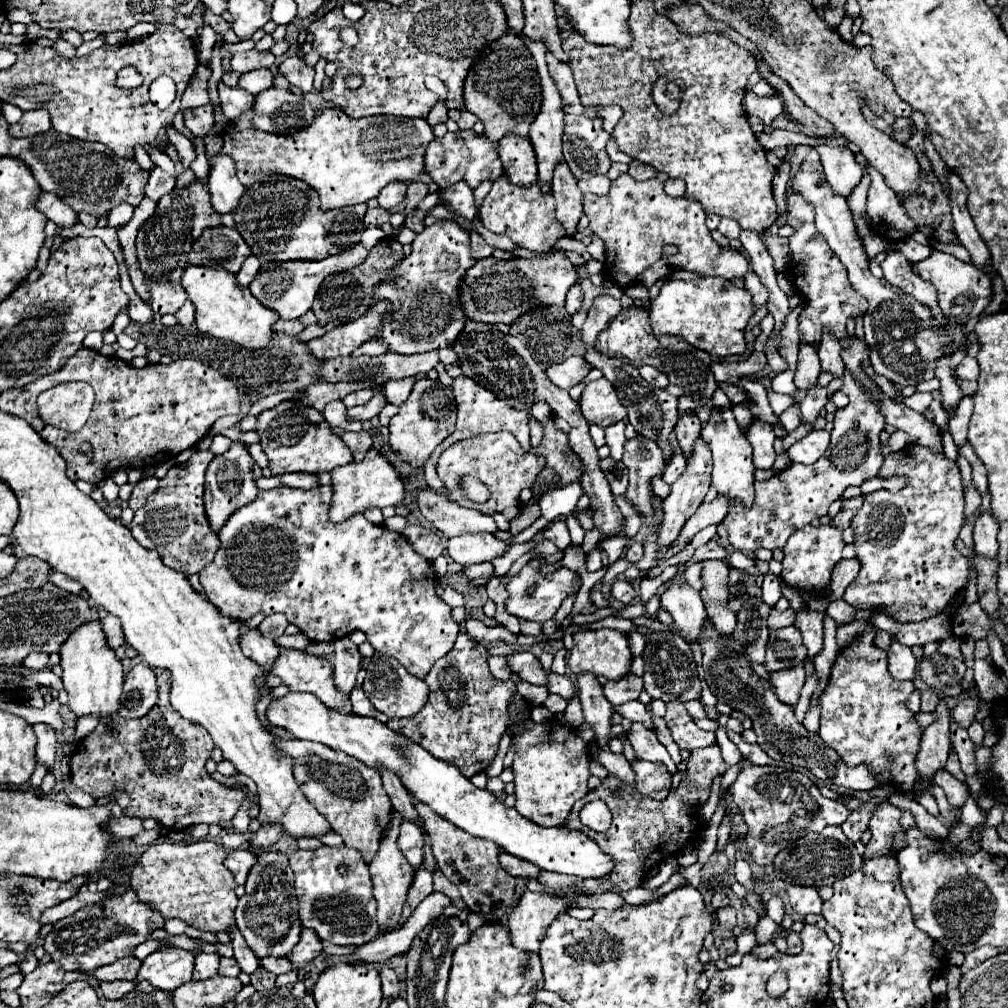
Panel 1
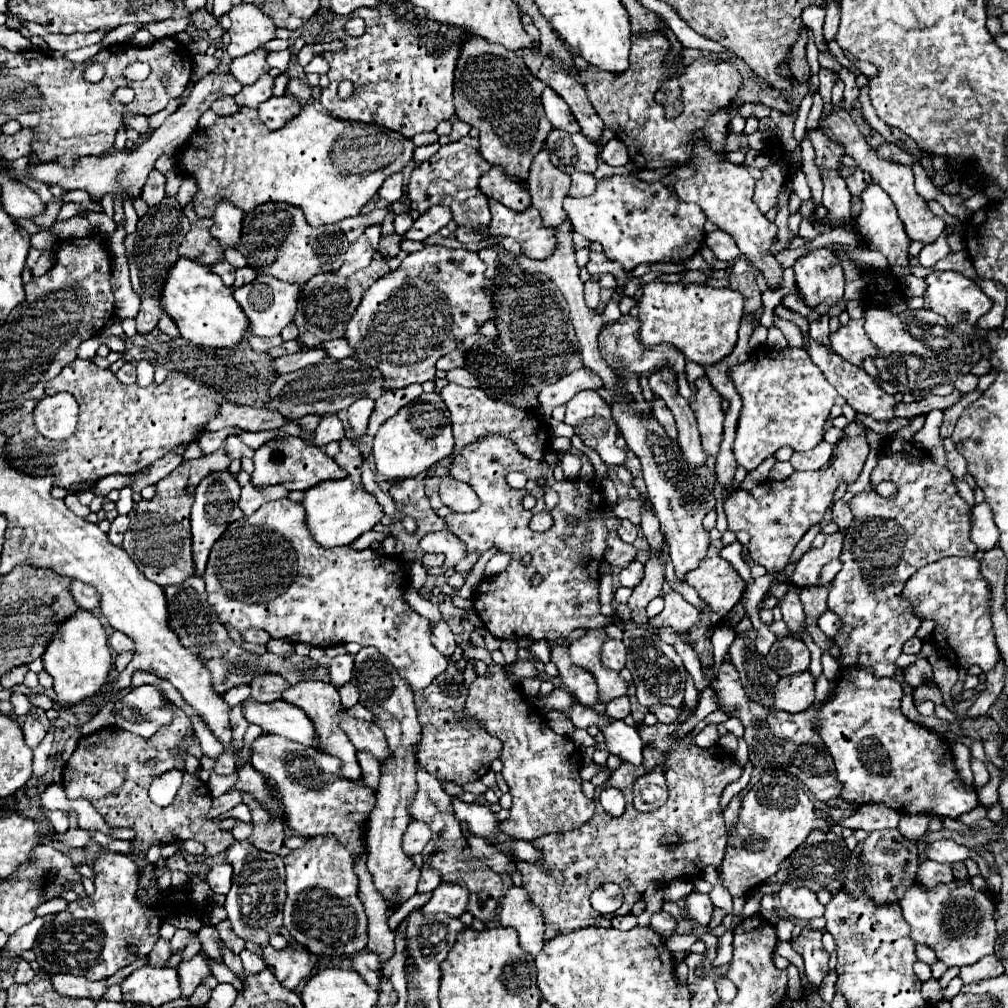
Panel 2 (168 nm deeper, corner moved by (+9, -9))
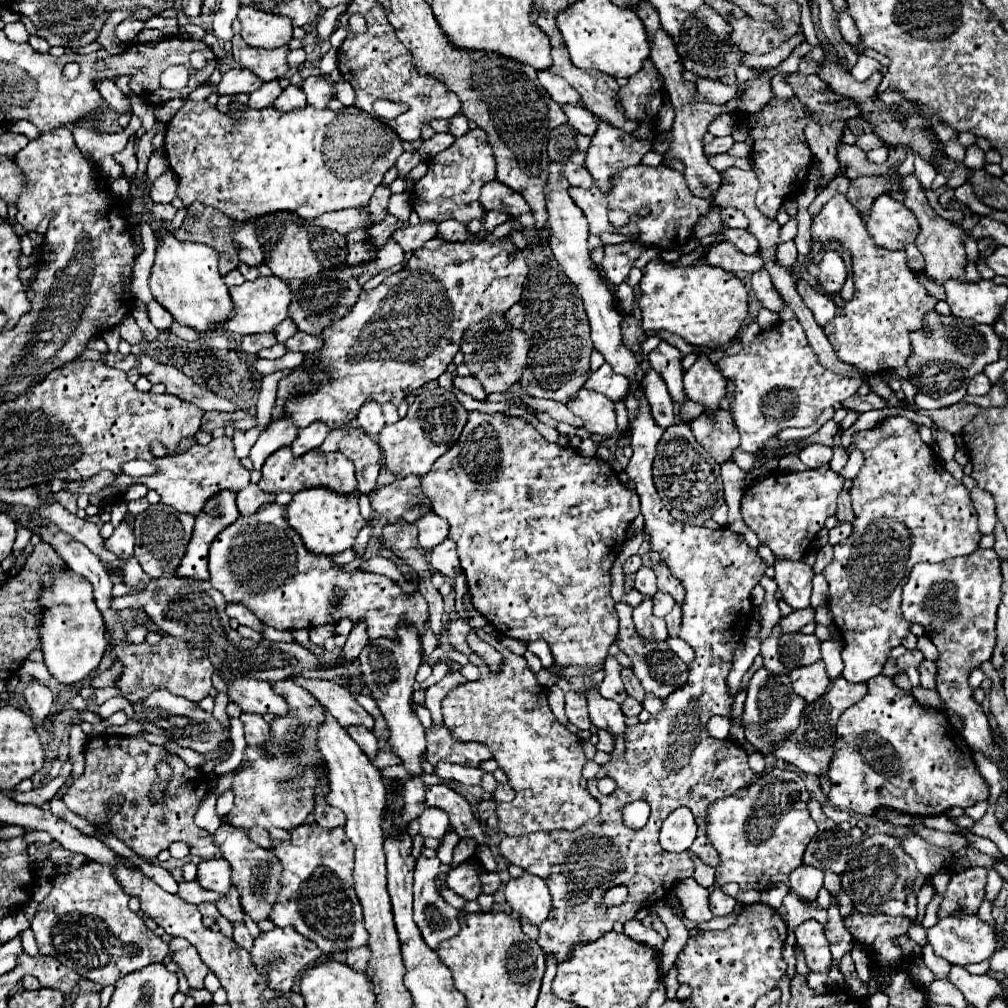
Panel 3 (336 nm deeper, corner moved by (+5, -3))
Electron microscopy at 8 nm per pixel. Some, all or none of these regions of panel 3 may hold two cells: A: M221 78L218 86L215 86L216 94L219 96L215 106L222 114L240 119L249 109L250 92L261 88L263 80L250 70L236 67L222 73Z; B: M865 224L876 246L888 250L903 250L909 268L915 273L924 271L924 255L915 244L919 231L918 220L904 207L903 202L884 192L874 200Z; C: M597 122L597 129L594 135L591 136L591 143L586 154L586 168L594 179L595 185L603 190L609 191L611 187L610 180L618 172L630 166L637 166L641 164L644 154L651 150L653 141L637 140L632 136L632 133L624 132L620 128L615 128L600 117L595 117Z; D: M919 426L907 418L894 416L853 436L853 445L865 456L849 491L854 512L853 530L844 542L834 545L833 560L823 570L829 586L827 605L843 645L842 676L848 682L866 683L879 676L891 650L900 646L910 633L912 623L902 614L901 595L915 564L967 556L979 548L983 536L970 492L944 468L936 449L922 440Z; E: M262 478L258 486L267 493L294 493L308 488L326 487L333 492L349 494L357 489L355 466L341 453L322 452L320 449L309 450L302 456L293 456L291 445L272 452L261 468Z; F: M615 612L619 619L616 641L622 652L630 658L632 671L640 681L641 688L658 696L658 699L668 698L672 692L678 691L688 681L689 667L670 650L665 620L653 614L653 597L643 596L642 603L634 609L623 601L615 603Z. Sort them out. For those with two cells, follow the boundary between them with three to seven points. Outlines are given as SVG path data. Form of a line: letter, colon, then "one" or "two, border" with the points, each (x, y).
A: two, border (249, 94), (241, 92), (219, 96)
B: one
C: one
D: one
E: one
F: two, border (633, 609), (632, 621), (636, 632), (640, 636), (666, 640)

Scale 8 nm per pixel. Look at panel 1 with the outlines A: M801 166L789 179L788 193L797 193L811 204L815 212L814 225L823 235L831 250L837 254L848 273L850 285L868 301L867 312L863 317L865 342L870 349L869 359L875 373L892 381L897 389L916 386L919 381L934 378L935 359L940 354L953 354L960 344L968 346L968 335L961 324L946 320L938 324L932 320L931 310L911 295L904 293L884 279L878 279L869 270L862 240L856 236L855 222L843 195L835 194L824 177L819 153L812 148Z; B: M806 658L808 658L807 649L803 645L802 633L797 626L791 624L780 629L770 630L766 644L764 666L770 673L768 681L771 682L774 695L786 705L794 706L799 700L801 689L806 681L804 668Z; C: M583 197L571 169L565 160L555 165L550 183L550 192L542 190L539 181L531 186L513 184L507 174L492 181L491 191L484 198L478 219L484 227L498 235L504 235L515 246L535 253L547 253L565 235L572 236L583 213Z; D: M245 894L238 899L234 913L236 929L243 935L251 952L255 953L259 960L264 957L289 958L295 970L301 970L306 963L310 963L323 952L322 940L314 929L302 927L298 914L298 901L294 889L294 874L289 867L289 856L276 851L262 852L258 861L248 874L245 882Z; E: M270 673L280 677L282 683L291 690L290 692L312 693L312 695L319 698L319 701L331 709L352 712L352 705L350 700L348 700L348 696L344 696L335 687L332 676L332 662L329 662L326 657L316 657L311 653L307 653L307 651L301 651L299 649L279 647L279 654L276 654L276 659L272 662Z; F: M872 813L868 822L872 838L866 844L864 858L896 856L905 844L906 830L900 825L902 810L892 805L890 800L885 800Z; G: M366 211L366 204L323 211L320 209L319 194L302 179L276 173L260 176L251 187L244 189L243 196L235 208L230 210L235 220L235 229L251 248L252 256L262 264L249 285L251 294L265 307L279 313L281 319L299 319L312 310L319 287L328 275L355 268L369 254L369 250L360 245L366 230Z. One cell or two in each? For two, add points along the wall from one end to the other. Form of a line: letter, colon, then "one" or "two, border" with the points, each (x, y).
A: one
B: two, border (803, 662), (798, 662), (781, 670), (776, 669), (770, 674)
C: two, border (550, 191), (555, 201), (556, 218), (566, 234)
D: two, border (302, 927), (299, 939), (288, 957)
E: one
F: one
G: two, border (359, 244), (354, 244), (349, 248), (321, 259), (270, 260), (262, 264)

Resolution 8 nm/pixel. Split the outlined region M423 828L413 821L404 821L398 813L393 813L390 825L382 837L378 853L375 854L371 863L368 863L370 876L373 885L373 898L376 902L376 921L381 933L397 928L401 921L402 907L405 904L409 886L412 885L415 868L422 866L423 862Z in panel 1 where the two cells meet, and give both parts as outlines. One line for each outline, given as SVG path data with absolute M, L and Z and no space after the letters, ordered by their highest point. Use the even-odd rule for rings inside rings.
M393 813L390 825L382 837L378 853L375 854L371 863L368 863L373 885L373 898L376 902L376 921L381 933L397 928L401 921L402 907L405 904L409 886L412 885L415 868L407 862L397 846L400 826L403 818L398 813Z
M403 820L401 823L399 838L397 838L396 841L397 846L413 868L422 866L422 849L424 844L423 832L425 832L423 828L413 821Z

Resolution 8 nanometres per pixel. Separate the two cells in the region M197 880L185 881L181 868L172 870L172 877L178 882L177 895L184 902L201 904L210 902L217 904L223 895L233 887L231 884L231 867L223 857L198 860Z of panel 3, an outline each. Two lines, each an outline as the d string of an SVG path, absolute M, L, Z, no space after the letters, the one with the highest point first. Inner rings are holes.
M223 857L198 860L197 881L205 890L225 895L233 887L231 867Z
M179 867L174 868L171 873L174 880L179 884L177 895L181 900L184 900L184 902L198 905L206 901L216 905L217 902L223 898L223 895L220 895L220 893L202 888L197 880L193 882L185 881L182 876L182 870Z

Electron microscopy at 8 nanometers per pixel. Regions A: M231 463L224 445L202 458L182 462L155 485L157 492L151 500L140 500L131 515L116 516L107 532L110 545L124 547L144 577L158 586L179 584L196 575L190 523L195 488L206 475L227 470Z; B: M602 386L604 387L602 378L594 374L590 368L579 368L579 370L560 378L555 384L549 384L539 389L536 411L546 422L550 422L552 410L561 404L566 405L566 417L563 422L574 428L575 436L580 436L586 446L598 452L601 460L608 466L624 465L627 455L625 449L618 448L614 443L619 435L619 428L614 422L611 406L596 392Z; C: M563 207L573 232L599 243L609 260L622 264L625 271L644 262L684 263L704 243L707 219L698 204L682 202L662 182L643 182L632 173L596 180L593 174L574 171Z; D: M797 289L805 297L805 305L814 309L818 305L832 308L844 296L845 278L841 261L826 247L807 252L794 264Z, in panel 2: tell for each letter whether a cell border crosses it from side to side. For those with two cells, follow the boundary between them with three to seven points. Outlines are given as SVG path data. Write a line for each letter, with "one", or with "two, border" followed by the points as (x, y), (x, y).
A: two, border (129, 515), (128, 528), (124, 532), (122, 541), (123, 546)
B: two, border (595, 391), (593, 389), (579, 391), (564, 404)
C: two, border (597, 180), (595, 189), (589, 195), (582, 197), (568, 195)
D: one

